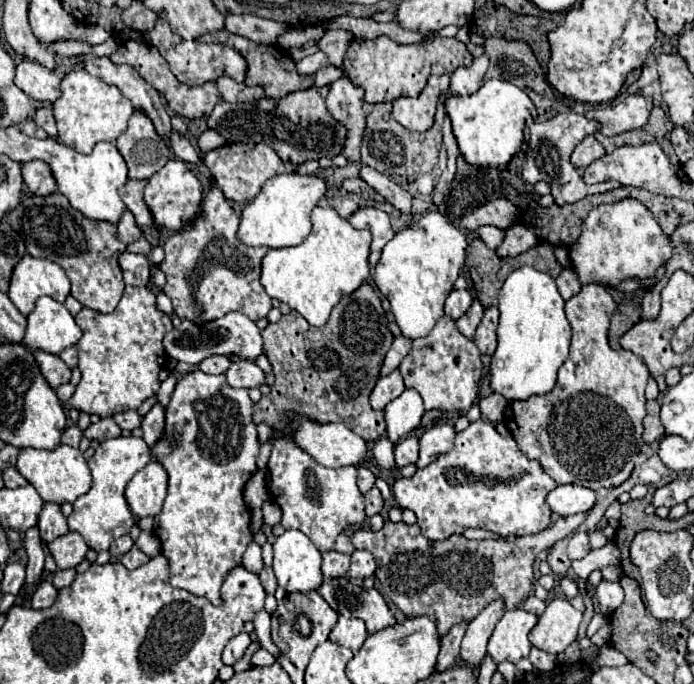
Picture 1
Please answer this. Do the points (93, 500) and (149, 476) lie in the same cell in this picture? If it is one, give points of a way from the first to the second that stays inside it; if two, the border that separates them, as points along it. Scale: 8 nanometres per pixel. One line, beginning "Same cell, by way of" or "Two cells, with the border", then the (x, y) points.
Two cells, with the border (135, 516), (130, 511), (128, 501), (126, 501), (126, 487), (130, 479), (153, 460)

